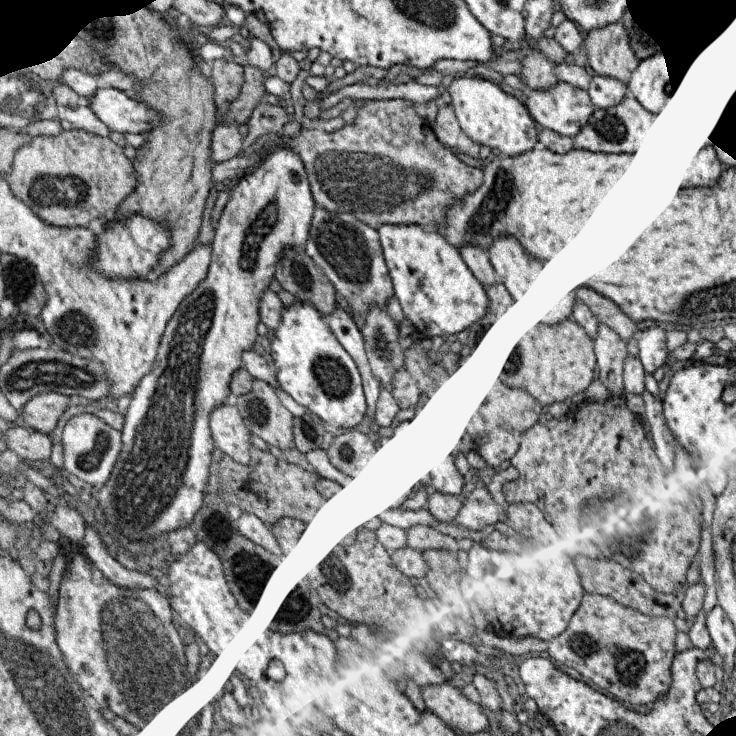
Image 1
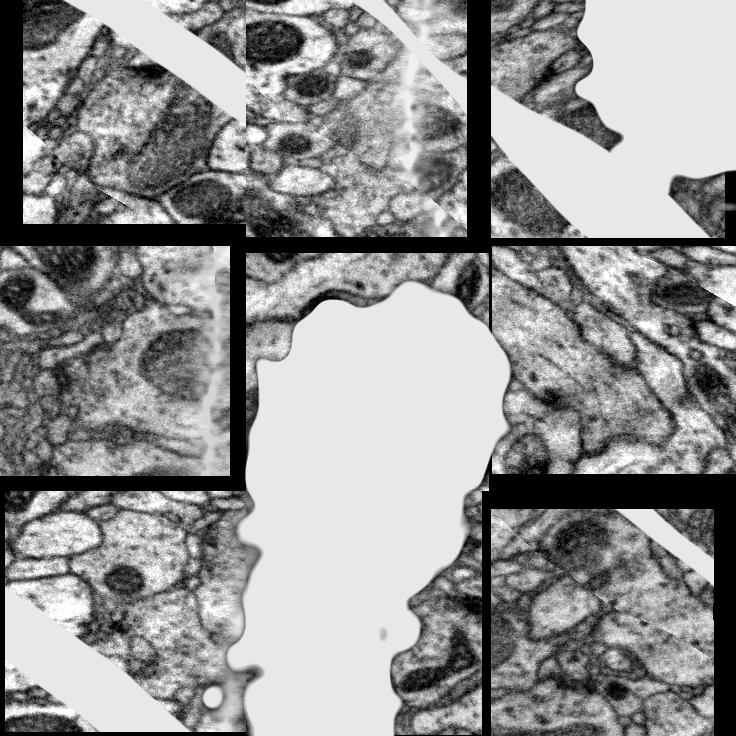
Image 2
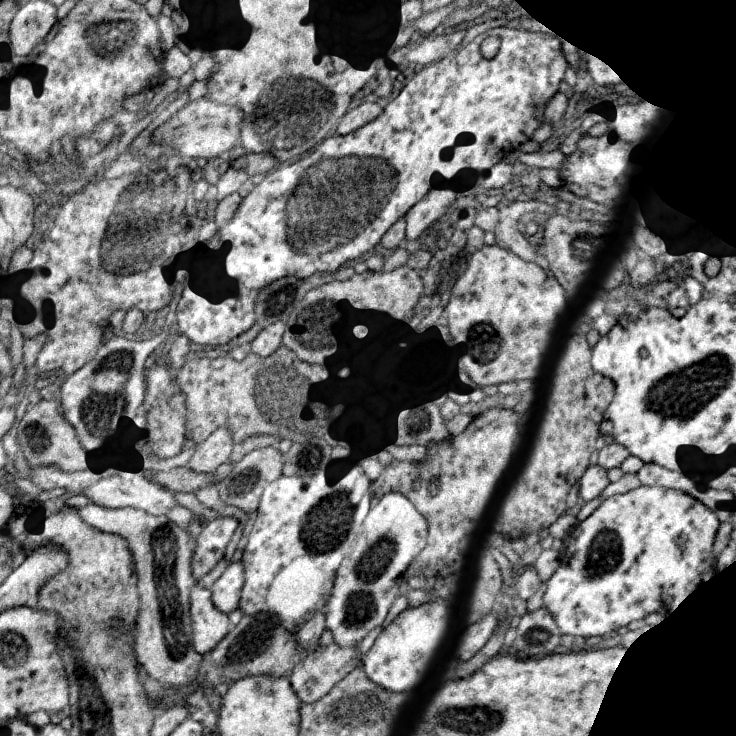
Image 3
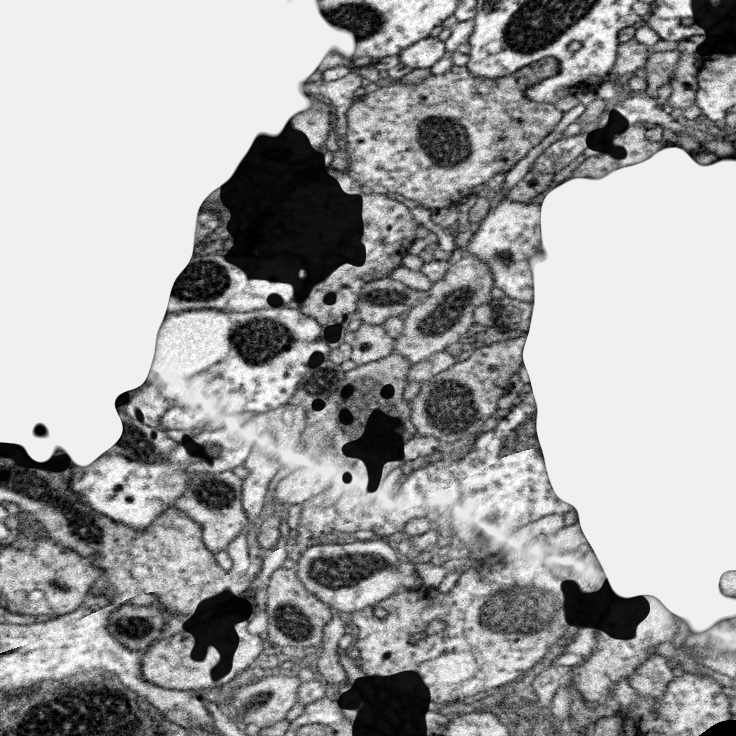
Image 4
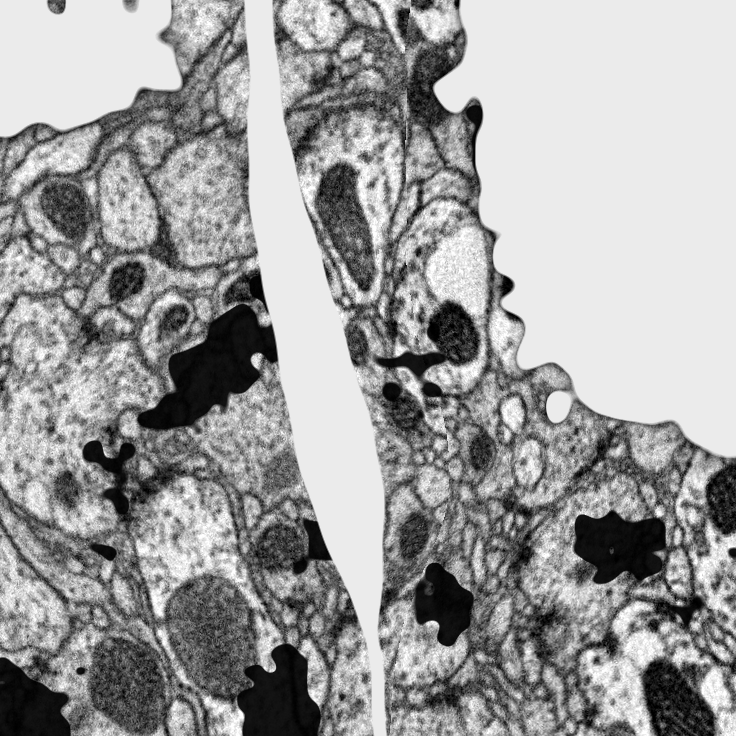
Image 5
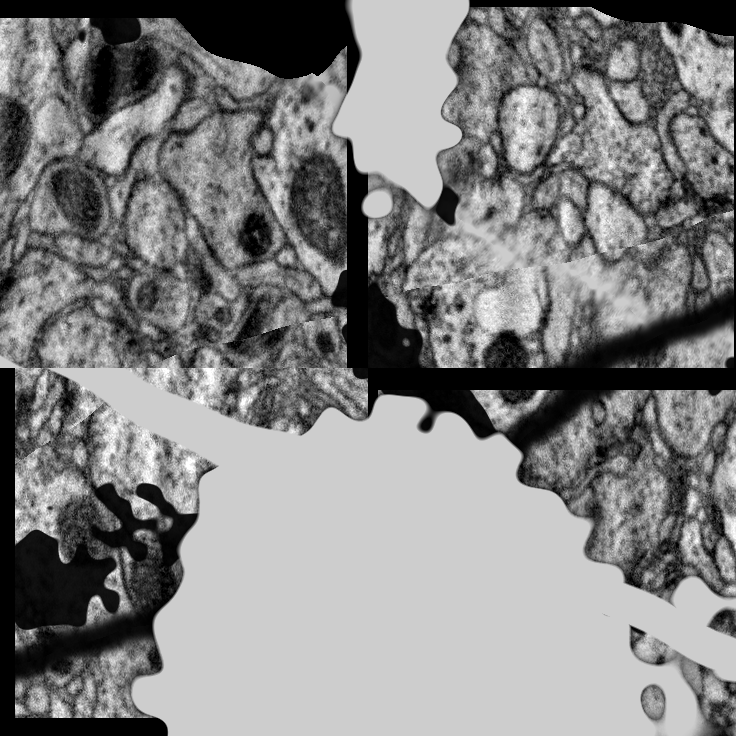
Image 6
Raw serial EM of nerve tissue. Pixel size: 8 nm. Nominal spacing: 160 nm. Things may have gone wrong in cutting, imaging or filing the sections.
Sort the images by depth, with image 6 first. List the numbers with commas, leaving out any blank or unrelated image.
6, 5, 4, 3, 2, 1

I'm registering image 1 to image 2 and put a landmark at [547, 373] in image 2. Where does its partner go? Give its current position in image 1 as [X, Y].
[140, 166]

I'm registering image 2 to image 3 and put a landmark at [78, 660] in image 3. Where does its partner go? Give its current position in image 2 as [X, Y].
[551, 408]

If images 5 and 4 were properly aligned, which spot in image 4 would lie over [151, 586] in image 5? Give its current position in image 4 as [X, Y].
[554, 505]

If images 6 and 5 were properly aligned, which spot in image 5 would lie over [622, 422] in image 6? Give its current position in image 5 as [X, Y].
[601, 442]

